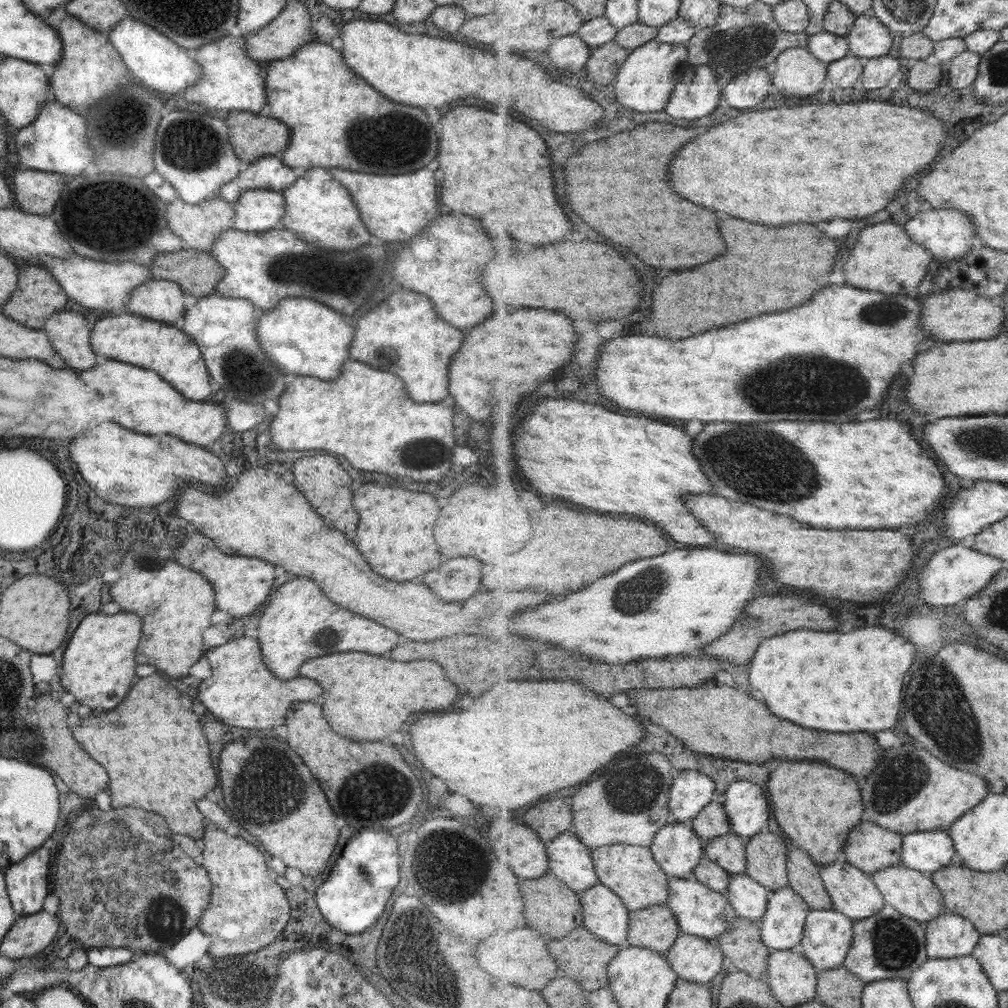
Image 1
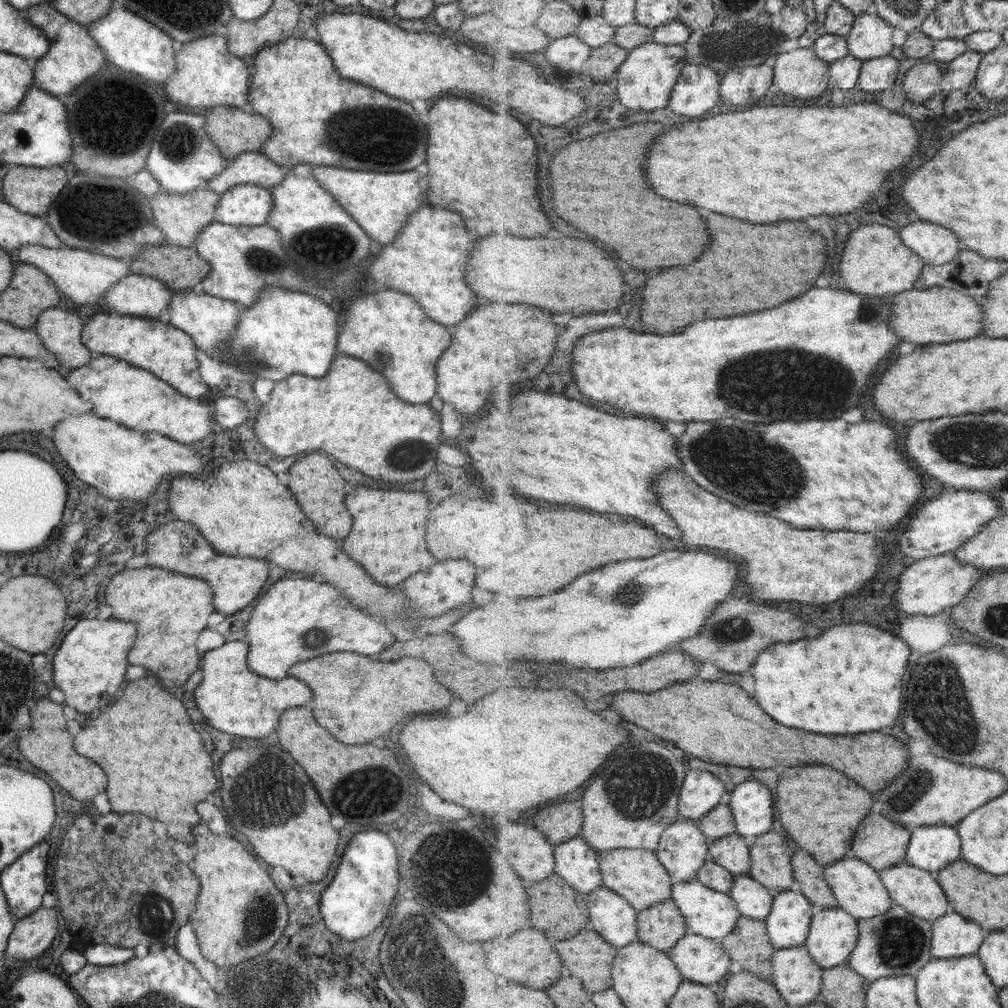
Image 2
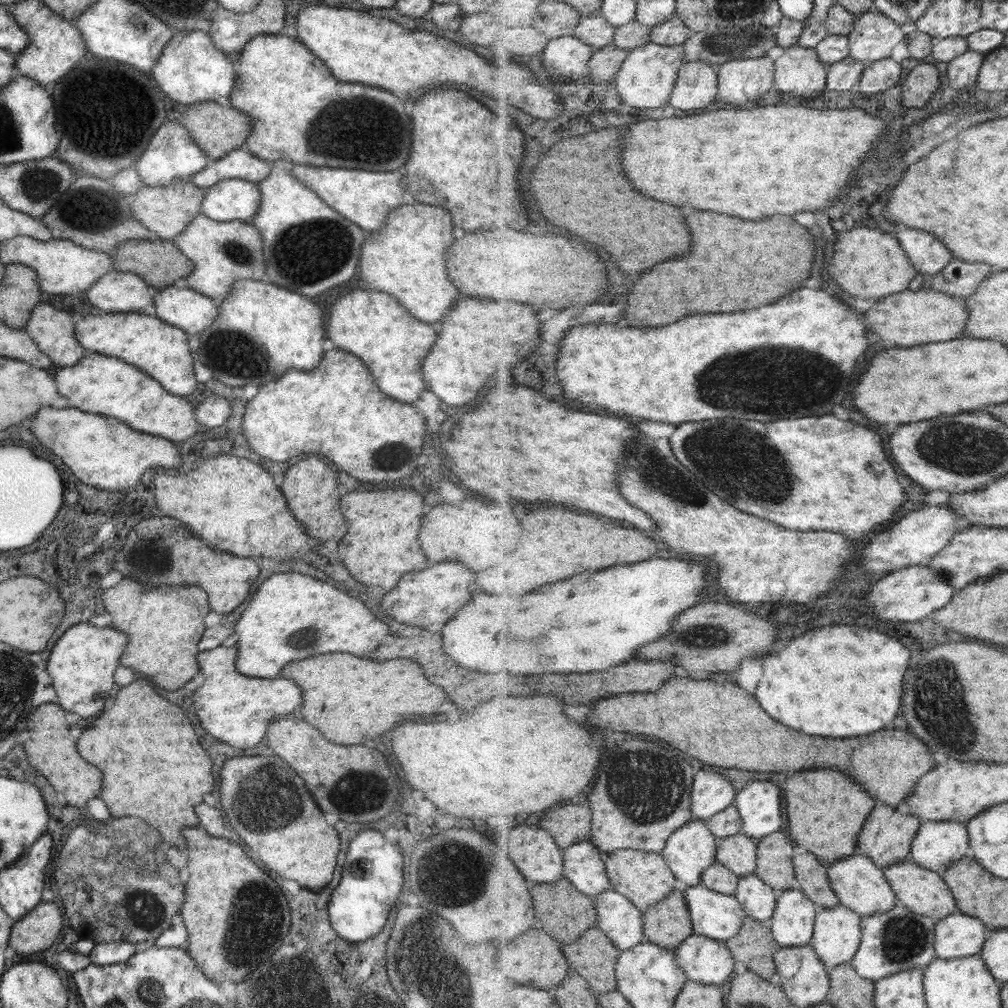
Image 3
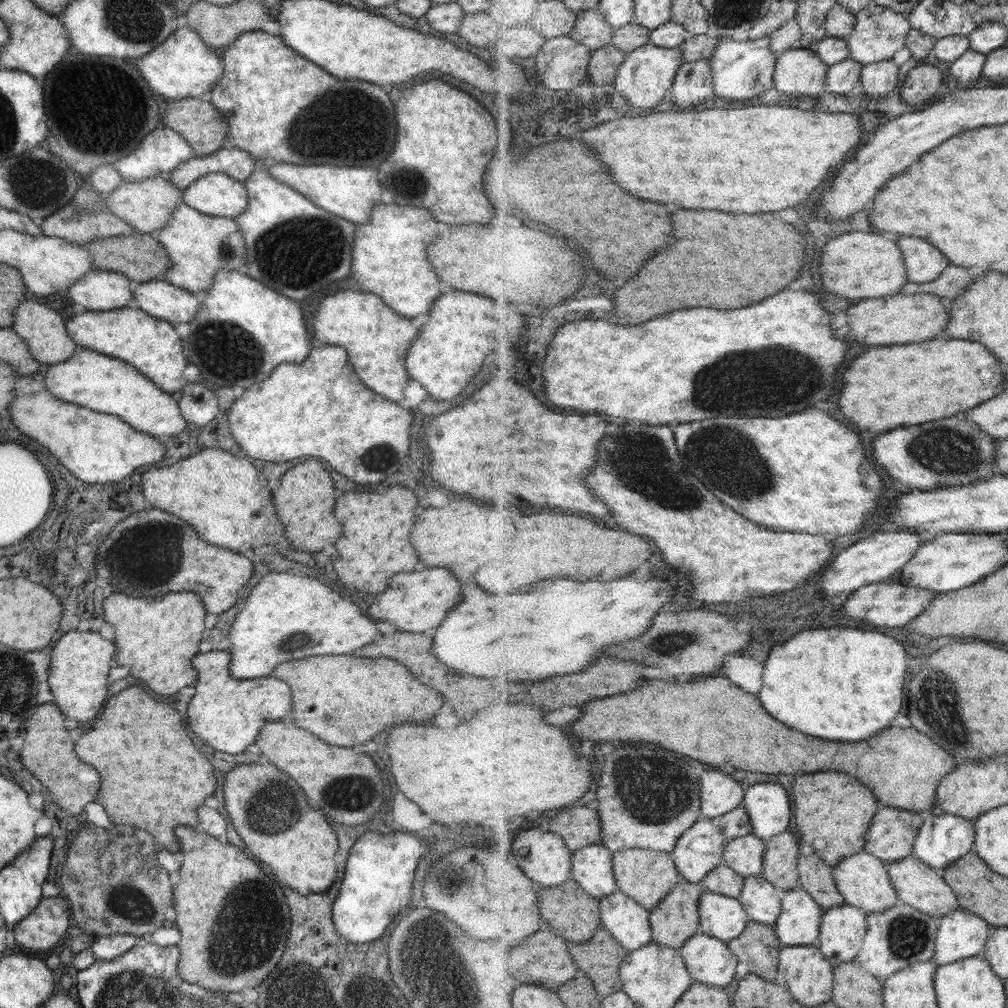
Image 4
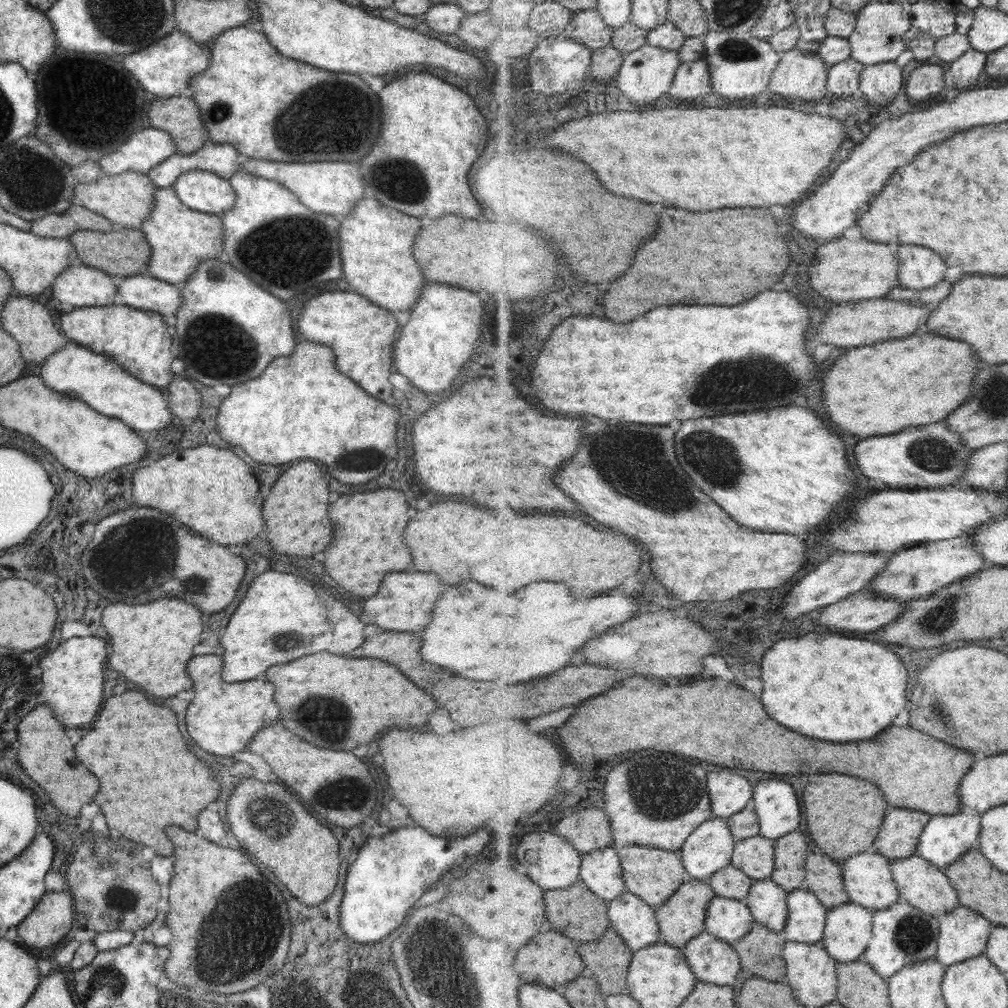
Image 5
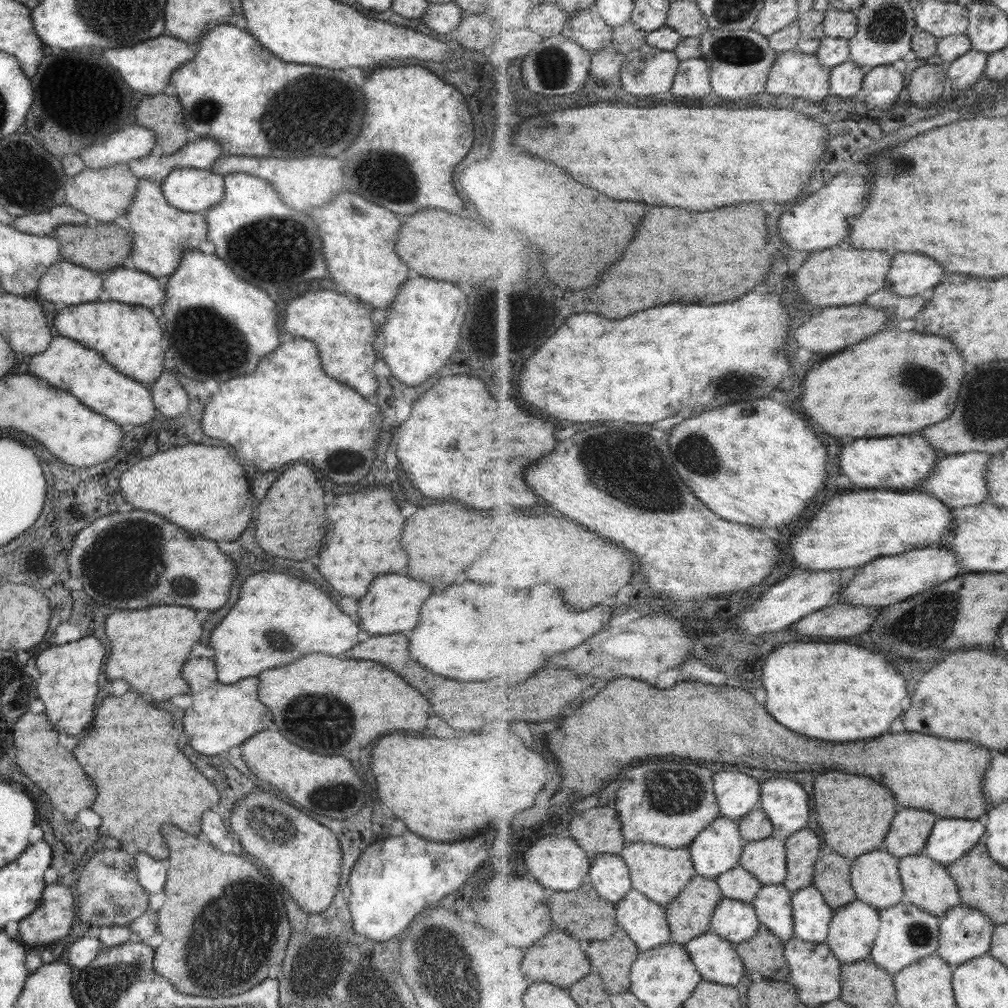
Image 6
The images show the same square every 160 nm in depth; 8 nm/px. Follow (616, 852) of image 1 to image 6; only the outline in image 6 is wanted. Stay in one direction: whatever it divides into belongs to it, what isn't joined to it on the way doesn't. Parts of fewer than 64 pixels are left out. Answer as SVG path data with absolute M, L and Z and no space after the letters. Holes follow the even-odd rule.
M631 842L620 855L630 868L633 888L663 906L673 902L698 874L687 847L671 849L651 842Z

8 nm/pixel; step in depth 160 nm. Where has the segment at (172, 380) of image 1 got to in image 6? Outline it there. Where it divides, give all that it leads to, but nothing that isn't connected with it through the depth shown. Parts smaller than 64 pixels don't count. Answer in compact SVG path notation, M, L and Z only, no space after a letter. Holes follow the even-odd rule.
M99 300L67 306L57 312L53 319L53 326L60 337L97 351L117 372L142 384L155 382L164 369L165 342L161 323L143 306Z

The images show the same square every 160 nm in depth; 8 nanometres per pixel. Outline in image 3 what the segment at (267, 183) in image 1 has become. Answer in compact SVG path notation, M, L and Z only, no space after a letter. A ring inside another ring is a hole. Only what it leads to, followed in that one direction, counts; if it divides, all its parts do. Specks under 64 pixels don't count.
M244 147L230 150L223 158L208 164L197 175L191 176L189 183L200 189L213 187L226 179L240 179L250 183L265 181L271 164L253 156Z

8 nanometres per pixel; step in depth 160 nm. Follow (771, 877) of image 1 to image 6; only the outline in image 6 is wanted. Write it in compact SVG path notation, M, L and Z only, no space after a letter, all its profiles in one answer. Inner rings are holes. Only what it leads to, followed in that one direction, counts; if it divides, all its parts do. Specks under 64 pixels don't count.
M806 827L786 840L788 877L784 885L793 893L814 884L816 862L825 852L823 838Z

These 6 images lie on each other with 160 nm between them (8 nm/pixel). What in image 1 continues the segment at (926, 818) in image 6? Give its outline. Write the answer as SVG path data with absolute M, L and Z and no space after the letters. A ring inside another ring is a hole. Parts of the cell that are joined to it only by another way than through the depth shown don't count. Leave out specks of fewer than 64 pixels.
M867 820L867 822L861 822L861 826L853 830L853 834L849 834L849 842L845 844L846 860L852 865L860 867L865 872L874 874L887 867L899 865L902 860L903 845L903 834L887 830L876 822Z

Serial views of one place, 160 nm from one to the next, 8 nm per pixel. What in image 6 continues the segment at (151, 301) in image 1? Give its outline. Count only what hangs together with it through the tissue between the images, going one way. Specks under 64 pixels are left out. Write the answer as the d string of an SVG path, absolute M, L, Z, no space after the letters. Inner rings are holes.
M59 260L40 278L36 293L47 302L81 305L98 300L102 282L102 274Z

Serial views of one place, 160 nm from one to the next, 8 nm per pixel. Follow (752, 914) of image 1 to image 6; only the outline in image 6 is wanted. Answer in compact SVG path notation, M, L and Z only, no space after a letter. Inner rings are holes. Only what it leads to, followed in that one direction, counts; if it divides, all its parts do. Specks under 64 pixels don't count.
M765 885L752 900L758 917L773 934L785 942L794 938L793 892L783 885Z

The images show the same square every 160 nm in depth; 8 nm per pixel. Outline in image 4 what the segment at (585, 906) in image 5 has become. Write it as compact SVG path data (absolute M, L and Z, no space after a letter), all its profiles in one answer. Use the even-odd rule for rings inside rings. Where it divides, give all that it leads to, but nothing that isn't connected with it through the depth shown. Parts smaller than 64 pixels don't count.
M573 878L559 886L549 886L541 890L539 894L543 894L541 904L539 904L541 916L547 918L547 922L567 940L581 942L581 940L592 939L597 926L603 924L599 900L583 890L583 887Z

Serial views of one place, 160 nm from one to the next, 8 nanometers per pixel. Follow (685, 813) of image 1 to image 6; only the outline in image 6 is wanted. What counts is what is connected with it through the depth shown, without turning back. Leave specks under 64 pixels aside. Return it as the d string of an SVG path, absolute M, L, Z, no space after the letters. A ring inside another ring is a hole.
M741 772L715 774L721 816L739 820L760 807L761 782Z

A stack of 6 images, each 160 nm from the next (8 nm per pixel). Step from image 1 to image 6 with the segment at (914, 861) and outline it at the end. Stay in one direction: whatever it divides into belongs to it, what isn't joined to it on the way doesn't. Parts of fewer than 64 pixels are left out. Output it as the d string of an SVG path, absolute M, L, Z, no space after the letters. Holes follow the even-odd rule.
M987 816L980 819L940 817L933 827L924 854L948 866L963 858L985 836Z

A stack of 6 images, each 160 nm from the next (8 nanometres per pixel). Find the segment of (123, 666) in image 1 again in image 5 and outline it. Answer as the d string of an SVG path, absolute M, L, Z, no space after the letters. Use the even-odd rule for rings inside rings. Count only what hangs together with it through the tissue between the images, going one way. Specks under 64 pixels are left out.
M85 636L85 638L69 638L39 662L39 668L43 670L41 674L43 696L47 698L45 704L51 706L55 718L59 718L61 724L83 726L89 724L97 714L99 704L103 700L101 692L103 692L105 656L107 656L105 642L101 638Z

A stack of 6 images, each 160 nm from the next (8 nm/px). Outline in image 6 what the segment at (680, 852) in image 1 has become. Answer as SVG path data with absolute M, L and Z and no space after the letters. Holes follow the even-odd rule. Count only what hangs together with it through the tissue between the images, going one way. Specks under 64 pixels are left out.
M719 816L701 831L689 849L698 874L716 878L739 866L747 843L738 820Z

